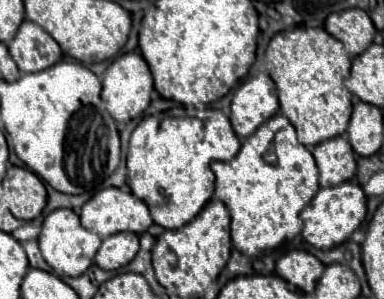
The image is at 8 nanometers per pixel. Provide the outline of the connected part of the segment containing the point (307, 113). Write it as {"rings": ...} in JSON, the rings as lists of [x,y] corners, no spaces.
{"rings":[[[294,27],[284,29],[270,39],[266,47],[266,69],[276,83],[280,111],[294,125],[302,145],[314,147],[316,143],[346,131],[354,105],[352,93],[344,87],[344,79],[350,75],[350,65],[352,59],[344,51],[344,45],[324,29]]]}

